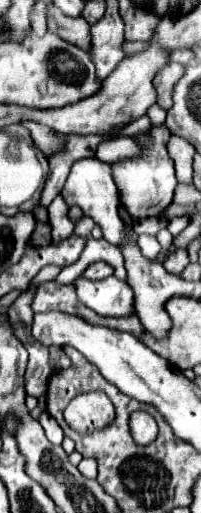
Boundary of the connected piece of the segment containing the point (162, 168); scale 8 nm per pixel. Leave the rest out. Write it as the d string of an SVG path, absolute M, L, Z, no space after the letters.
M152 124L146 138L134 136L134 142L138 144L140 154L112 164L112 178L118 186L122 206L128 210L128 214L135 221L161 216L165 208L172 203L177 179L174 174L174 160L168 156L168 150L166 150L170 136L172 134L168 132L168 128L164 124L160 124L160 126Z

